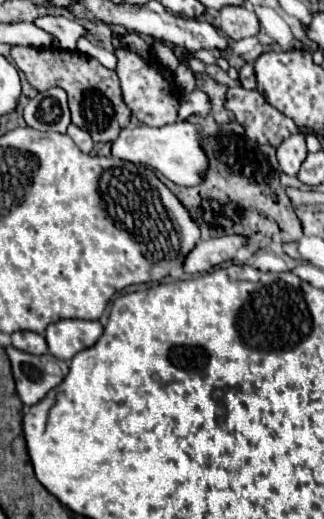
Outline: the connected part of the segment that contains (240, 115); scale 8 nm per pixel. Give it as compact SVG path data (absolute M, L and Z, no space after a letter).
M232 87L226 95L226 107L244 127L246 135L262 145L278 147L292 133L300 131L292 119L268 105L258 91Z

